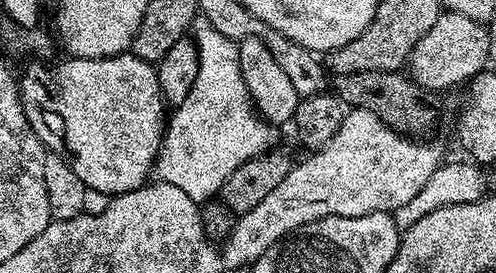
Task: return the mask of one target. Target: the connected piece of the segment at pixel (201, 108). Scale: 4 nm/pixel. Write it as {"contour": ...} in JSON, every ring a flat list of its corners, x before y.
{"contour":[[202,17,194,19,191,35,199,53,199,74,195,77,195,85,191,85,191,93,187,93,183,102,168,116,165,137,157,154,155,175,167,185,178,185,181,179,197,179,205,197,213,197,220,192,223,181,227,181,227,177,231,177,231,173,235,173,243,161,251,161,274,146,275,127,272,123,266,123,253,106,239,69,238,44,223,36]]}

